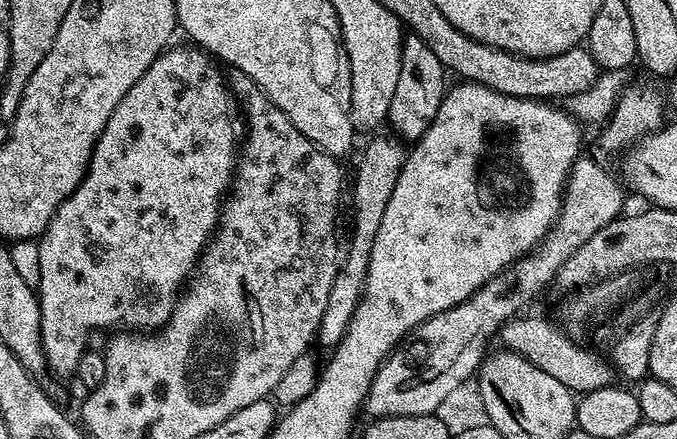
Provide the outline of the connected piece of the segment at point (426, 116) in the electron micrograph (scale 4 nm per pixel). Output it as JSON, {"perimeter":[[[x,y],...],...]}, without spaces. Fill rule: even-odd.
{"perimeter":[[[408,34],[400,45],[400,69],[398,70],[398,86],[394,86],[394,98],[390,98],[390,110],[387,123],[392,124],[391,131],[401,141],[418,142],[426,134],[426,130],[434,122],[434,114],[438,114],[438,106],[442,106],[446,83],[446,69],[438,56],[422,38]]]}

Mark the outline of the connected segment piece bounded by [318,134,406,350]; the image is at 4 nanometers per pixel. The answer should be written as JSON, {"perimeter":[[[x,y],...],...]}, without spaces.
{"perimeter":[[[393,135],[376,137],[366,148],[356,168],[354,186],[352,188],[352,241],[348,244],[348,257],[336,269],[336,277],[330,286],[330,298],[326,298],[326,310],[322,314],[322,322],[318,333],[318,344],[327,350],[335,349],[348,332],[350,318],[354,318],[354,310],[360,305],[364,294],[364,279],[368,273],[368,259],[374,250],[374,238],[378,234],[378,226],[382,226],[382,214],[386,214],[386,205],[397,185],[398,174],[404,165],[405,145]]]}

